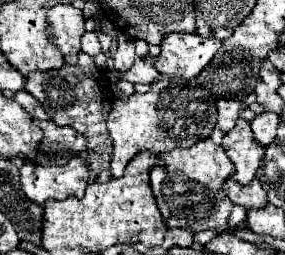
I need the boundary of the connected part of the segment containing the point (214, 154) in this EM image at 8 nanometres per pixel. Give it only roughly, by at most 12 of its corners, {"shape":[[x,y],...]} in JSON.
{"shape":[[213,140],[167,152],[151,188],[167,228],[229,232],[233,162]]}

